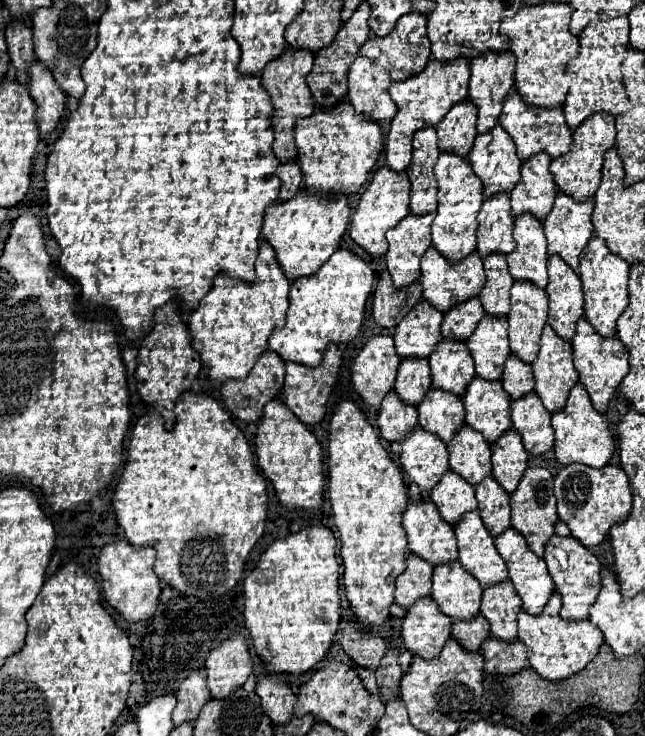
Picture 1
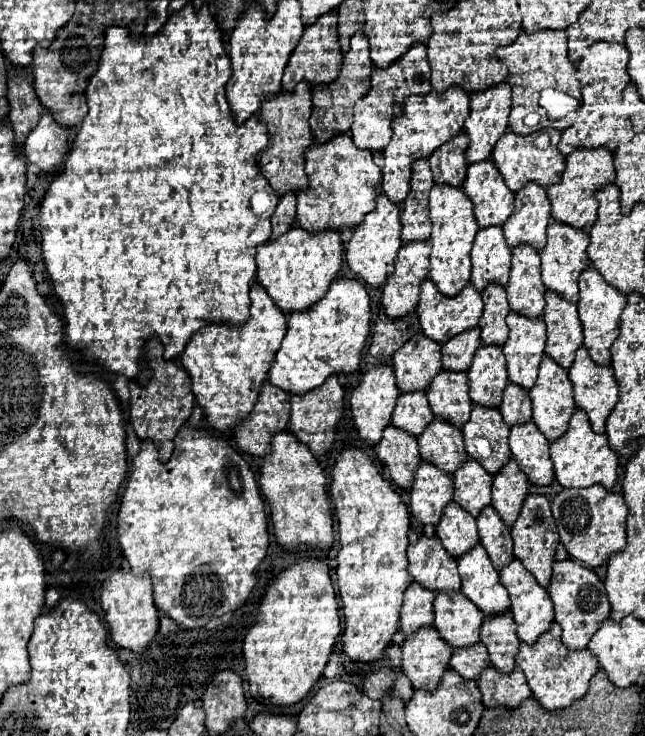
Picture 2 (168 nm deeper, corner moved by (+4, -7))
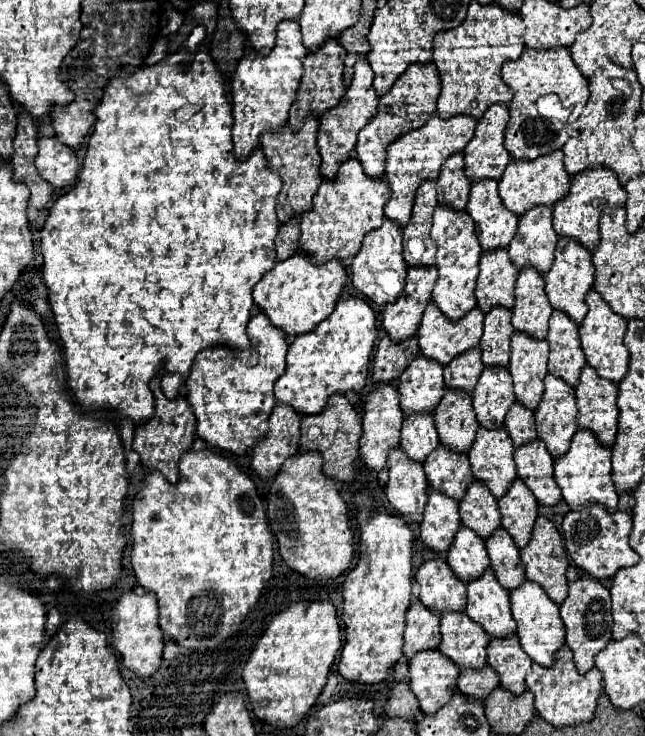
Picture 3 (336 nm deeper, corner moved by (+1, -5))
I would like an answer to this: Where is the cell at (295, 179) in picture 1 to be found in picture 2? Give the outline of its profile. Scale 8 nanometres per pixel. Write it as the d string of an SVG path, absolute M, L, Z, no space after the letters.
M286 191L284 195L280 195L278 207L272 215L272 239L276 239L276 235L286 233L294 221L296 221L296 193Z

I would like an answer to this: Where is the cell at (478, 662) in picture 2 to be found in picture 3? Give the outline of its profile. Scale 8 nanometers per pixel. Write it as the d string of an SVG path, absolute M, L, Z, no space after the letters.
M485 665L483 669L463 669L459 675L457 689L463 695L483 701L493 689L497 689L497 685L499 685L497 673L489 665Z

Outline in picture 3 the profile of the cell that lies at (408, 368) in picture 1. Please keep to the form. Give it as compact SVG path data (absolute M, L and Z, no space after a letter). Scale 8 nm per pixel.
M417 413L403 421L401 449L407 453L409 459L423 463L427 459L427 453L431 453L435 445L439 445L439 437L429 413Z

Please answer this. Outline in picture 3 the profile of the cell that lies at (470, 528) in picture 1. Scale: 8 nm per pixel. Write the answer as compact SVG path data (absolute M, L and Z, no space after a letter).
M487 569L479 579L467 583L465 613L475 623L479 623L493 639L515 635L517 625L511 615L509 593L499 585L491 569Z

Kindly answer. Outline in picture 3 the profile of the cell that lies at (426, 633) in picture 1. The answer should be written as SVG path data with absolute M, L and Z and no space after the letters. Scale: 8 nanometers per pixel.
M421 651L409 661L409 687L419 699L421 713L435 715L455 693L459 669L441 653Z

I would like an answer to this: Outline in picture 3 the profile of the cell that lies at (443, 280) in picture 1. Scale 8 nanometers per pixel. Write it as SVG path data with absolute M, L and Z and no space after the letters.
M433 303L427 305L425 313L423 313L423 321L421 321L421 327L419 327L419 349L421 353L425 353L427 359L433 359L441 365L447 365L451 363L457 355L469 351L469 349L475 349L479 347L479 339L483 335L483 313L475 307L471 309L463 319L451 323L441 311L439 307L435 307Z

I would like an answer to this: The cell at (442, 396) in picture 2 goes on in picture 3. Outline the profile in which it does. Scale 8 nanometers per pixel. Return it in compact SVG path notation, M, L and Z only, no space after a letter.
M447 389L445 397L435 409L435 427L439 439L447 449L455 449L457 453L467 453L475 441L475 433L479 429L471 395L465 391Z

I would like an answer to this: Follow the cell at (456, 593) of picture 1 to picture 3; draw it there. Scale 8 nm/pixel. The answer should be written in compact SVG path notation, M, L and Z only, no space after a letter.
M445 613L441 617L441 645L439 651L449 657L457 667L461 669L481 669L483 665L487 665L485 657L487 657L487 645L489 645L489 635L475 623L471 621L465 613Z

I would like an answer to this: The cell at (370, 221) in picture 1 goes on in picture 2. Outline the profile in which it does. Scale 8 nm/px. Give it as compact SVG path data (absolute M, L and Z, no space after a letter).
M382 193L376 197L376 209L370 211L360 225L352 231L352 239L346 243L346 261L348 267L366 283L370 285L384 285L386 277L394 271L394 261L396 253L402 245L400 239L402 233L402 223L400 223L400 205L392 203L388 197Z

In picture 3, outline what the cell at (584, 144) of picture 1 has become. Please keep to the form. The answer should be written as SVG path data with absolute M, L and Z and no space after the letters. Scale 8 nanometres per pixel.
M587 169L573 177L569 195L559 201L553 209L553 229L559 237L569 237L589 251L599 245L599 219L605 207L623 207L625 205L625 189L619 185L617 175L611 169Z

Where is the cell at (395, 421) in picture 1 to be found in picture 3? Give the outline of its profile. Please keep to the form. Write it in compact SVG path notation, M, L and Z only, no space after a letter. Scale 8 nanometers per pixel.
M403 449L389 453L389 483L385 487L391 509L407 521L419 523L427 503L427 477L423 465L407 459Z

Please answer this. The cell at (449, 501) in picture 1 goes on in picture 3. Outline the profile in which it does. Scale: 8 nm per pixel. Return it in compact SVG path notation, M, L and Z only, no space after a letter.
M461 527L447 553L447 563L455 577L461 577L465 583L481 577L481 573L485 573L489 567L485 541L479 539L471 529Z

